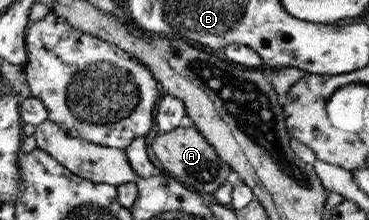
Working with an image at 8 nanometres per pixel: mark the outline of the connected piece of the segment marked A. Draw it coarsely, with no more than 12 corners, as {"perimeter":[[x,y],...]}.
{"perimeter":[[194,127],[159,133],[151,149],[168,175],[214,193],[232,168]]}

